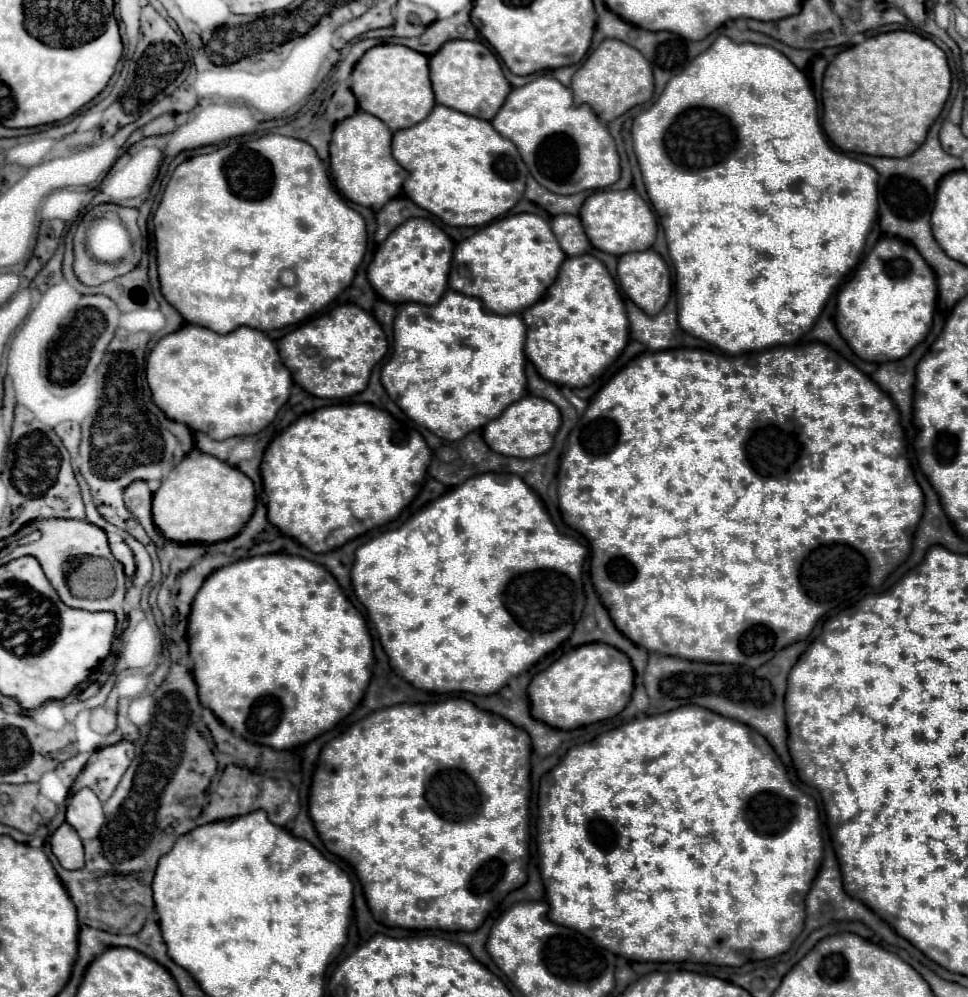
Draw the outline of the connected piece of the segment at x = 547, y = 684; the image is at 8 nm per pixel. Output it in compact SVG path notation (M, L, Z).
M601 642L577 646L531 680L527 690L531 698L531 714L535 720L563 730L613 718L627 706L635 688L633 678L635 670L631 660L621 650Z

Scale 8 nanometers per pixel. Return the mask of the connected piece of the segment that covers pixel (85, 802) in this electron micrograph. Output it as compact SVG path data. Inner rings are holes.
M89 788L79 790L71 798L71 804L67 806L67 822L77 830L83 840L97 838L105 822L105 814L99 798Z

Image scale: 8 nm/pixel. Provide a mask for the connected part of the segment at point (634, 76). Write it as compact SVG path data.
M603 40L597 50L589 54L589 58L583 62L583 66L573 74L571 82L573 94L577 100L585 100L597 116L601 116L601 122L611 122L617 116L625 114L629 108L637 104L645 104L653 96L653 72L649 60L635 50L633 46L621 42L621 40Z

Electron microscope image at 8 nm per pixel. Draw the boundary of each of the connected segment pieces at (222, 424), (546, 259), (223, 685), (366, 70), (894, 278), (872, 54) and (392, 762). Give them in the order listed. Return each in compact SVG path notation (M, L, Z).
M185 324L181 330L173 332L173 334L167 334L165 338L161 338L161 340L157 342L157 346L153 348L153 352L151 352L149 358L147 358L147 382L149 382L149 388L151 388L151 392L153 392L153 402L155 402L171 420L189 424L189 428L199 430L199 432L205 432L205 434L209 434L209 436L215 438L215 440L225 440L225 438L231 438L231 436L249 436L249 434L257 434L257 432L261 432L263 428L267 428L267 426L271 424L271 420L275 420L279 408L289 400L289 392L291 392L291 386L293 386L291 372L283 366L275 344L273 344L261 330L255 330L255 328L249 328L249 326L241 326L241 328L233 330L231 334L221 336L221 334L217 334L217 332L209 330L209 328L195 326L195 324Z
M529 212L505 216L487 224L455 248L449 288L465 296L477 296L489 312L523 312L555 282L563 260L565 252L557 244L547 220Z
M285 552L245 558L245 560L239 560L235 564L223 566L217 572L213 572L195 596L193 612L189 616L187 636L189 636L189 654L193 658L193 676L195 676L197 686L199 686L201 704L211 708L215 712L215 716L227 728L231 728L235 734L241 732L239 736L243 736L245 740L265 744L265 746L271 746L275 750L287 750L287 748L307 744L309 740L317 738L319 734L331 730L339 720L343 720L345 716L349 716L353 712L353 708L361 702L365 688L371 680L373 644L371 644L371 636L369 636L367 622L365 622L363 614L347 600L341 586L337 584L337 580L333 578L333 574L325 566L319 566L315 562L301 558L301 556L293 556L293 554L285 554Z
M379 44L367 50L357 62L351 82L351 90L357 96L359 108L385 120L393 132L425 120L435 106L429 80L429 58L401 44Z
M885 236L857 266L837 298L837 330L853 352L869 362L905 358L929 332L937 300L935 274L913 244Z
M897 30L867 38L835 56L823 78L823 130L845 152L905 158L923 142L931 124L941 114L951 92L951 70L945 52L915 32Z
M447 698L445 702L437 702L437 704L397 704L397 706L391 706L391 708L385 708L385 710L377 710L369 716L365 716L363 720L355 722L347 734L331 740L323 750L321 750L321 756L319 756L319 762L317 762L317 768L315 768L315 774L313 774L313 786L311 786L311 796L309 796L309 814L317 826L317 832L321 834L321 840L325 842L325 846L331 846L327 850L331 850L333 854L345 858L345 860L351 860L359 872L359 878L365 882L365 894L367 894L367 902L369 902L369 908L375 916L377 922L385 924L385 926L401 926L401 928L409 928L409 930L445 930L445 932L457 932L457 930L477 930L485 916L489 914L491 906L501 902L511 890L523 886L527 882L527 860L529 860L529 849L527 848L527 828L529 830L530 820L530 797L531 786L529 786L529 758L531 758L531 738L529 734L519 728L519 726L513 726L509 720L497 716L497 714L491 714L491 712L485 712L485 710L479 710L473 702L469 700L463 700L463 698Z

